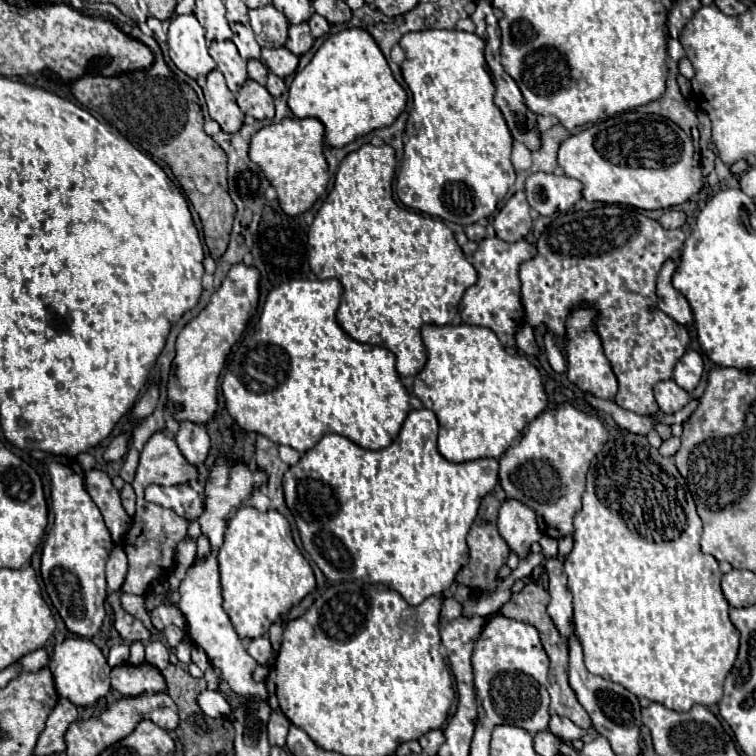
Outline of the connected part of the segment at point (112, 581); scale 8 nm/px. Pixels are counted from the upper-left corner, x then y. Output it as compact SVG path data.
M116 545L108 557L108 563L106 563L106 581L108 581L108 589L116 591L120 589L124 577L126 577L126 571L128 571L128 561L126 561L126 553L120 545Z

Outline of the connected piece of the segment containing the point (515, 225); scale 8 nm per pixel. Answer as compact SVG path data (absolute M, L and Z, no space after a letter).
M524 191L514 193L508 203L500 209L500 213L494 219L496 235L508 243L524 239L532 229L532 217L530 217L530 205L526 201Z

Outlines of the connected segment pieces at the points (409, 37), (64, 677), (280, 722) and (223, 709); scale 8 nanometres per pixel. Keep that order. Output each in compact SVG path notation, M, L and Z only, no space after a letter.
M426 29L406 33L400 47L406 51L400 71L412 91L414 105L406 121L408 141L404 143L404 161L396 177L396 193L406 207L444 221L470 225L478 219L486 219L498 209L498 203L502 203L506 191L516 180L516 172L510 163L512 137L506 129L506 121L502 121L502 113L498 113L494 105L496 89L486 69L484 41L476 33L458 29Z
M68 637L62 645L56 645L50 657L50 671L54 675L58 695L74 705L88 707L110 691L110 665L106 663L102 651L90 639Z
M272 711L270 721L268 721L268 739L270 739L270 745L284 747L288 729L290 729L290 721L286 719L286 715L278 713L278 711Z
M208 689L200 693L198 705L208 717L226 717L232 711L232 707L226 703L226 699L218 691L208 691Z

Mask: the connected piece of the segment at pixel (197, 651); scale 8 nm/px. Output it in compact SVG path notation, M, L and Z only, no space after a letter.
M194 646L192 648L191 658L192 662L196 664L203 672L205 672L211 666L206 653L198 646Z

